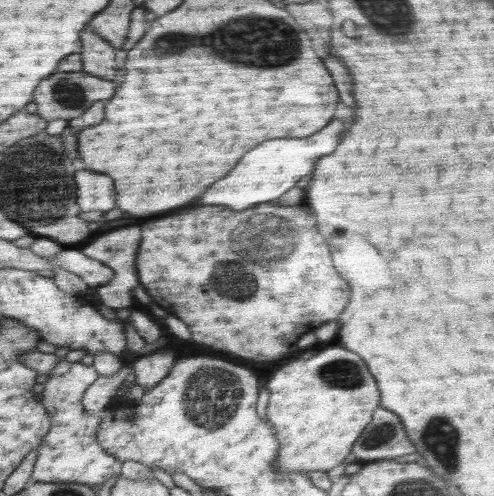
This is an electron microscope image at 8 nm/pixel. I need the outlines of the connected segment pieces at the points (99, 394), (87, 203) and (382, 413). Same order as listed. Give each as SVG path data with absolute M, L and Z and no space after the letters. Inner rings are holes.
M122 364L116 374L99 376L84 392L82 405L88 413L101 413L116 398L116 392L122 389L128 374L132 374L133 364Z
M80 166L77 167L74 174L77 204L81 212L102 210L106 213L116 206L114 180L110 176L87 171Z
M378 405L378 408L374 411L372 420L368 423L368 426L364 428L362 433L360 433L350 453L357 457L357 462L364 460L363 463L367 463L368 460L370 460L370 462L392 460L392 458L406 456L414 452L416 452L414 443L410 441L398 415Z

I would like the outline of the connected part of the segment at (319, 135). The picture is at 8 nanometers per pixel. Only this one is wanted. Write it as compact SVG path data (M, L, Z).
M342 120L330 122L326 128L318 130L310 136L304 136L300 140L294 138L278 138L278 140L266 140L246 152L242 160L236 164L230 174L218 182L214 182L206 192L204 200L202 196L194 204L196 207L224 207L228 211L240 213L254 204L264 204L280 198L287 191L295 189L296 183L304 176L310 175L316 166L316 161L324 154L330 154L338 144L338 134L342 132Z

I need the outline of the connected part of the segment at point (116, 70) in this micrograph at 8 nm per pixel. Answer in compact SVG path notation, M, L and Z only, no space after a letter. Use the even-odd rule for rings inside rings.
M82 32L82 71L88 74L106 78L106 80L120 80L122 63L118 51L110 46L108 41L94 36L92 32Z

